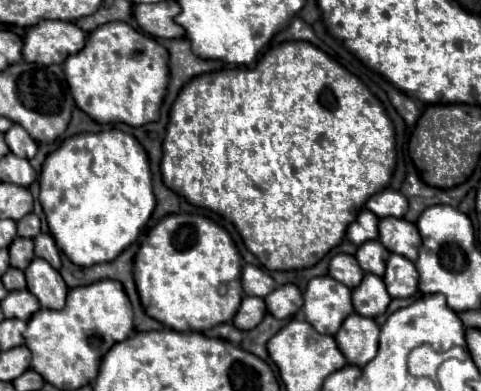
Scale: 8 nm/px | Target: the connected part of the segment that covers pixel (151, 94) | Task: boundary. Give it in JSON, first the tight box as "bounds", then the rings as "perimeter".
{"bounds":[64,21,168,127],"perimeter":[[[112,21],[88,35],[86,47],[64,61],[64,73],[76,105],[96,123],[126,123],[140,127],[158,121],[168,87],[168,51],[128,23]]]}

